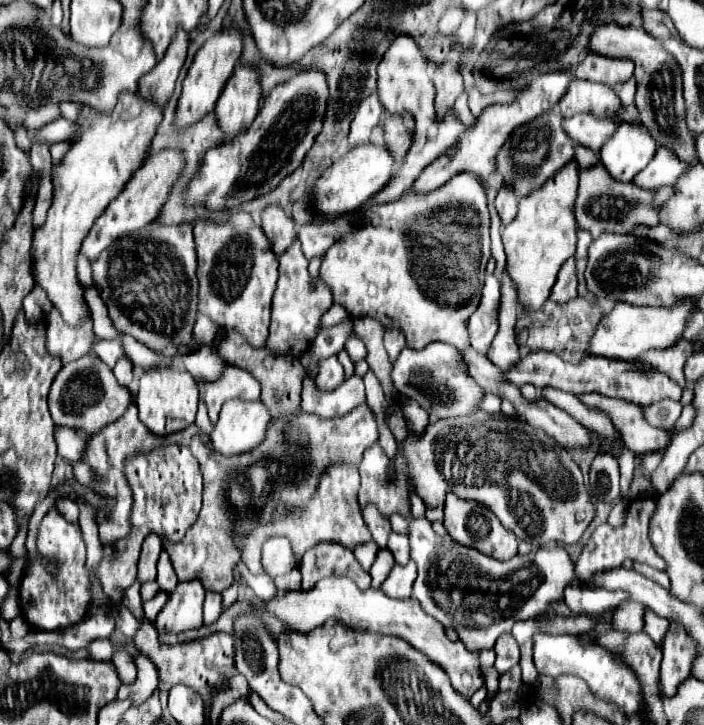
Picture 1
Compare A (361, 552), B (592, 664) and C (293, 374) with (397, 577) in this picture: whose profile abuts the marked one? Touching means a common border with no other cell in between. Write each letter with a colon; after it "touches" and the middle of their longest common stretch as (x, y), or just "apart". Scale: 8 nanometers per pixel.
A: apart
B: apart
C: apart

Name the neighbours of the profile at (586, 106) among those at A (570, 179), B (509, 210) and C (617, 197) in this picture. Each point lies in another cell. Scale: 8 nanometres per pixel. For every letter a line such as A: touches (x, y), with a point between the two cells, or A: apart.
A: apart
B: apart
C: apart

